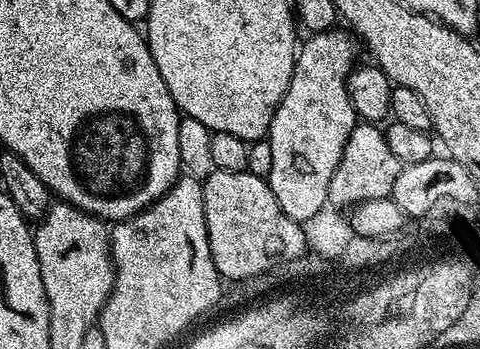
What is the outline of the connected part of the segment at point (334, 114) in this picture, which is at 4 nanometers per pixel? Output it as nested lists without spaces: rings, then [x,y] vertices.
[[[333,28],[305,39],[296,51],[296,63],[290,76],[290,84],[274,112],[274,120],[270,124],[266,139],[271,153],[268,186],[274,192],[274,200],[278,200],[282,212],[286,212],[286,216],[299,223],[304,223],[323,205],[329,203],[328,193],[334,168],[338,168],[338,160],[342,160],[346,140],[350,140],[350,132],[358,124],[352,95],[348,93],[348,76],[358,62],[357,39],[344,28]]]

